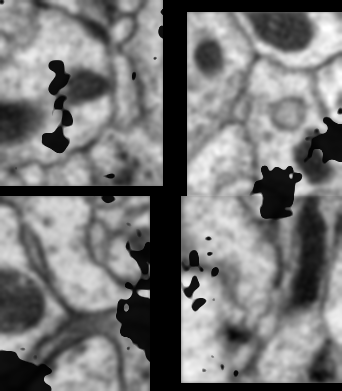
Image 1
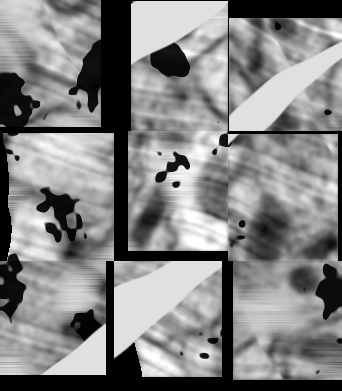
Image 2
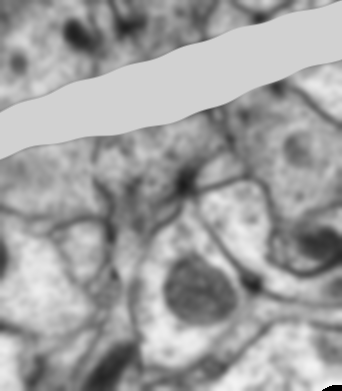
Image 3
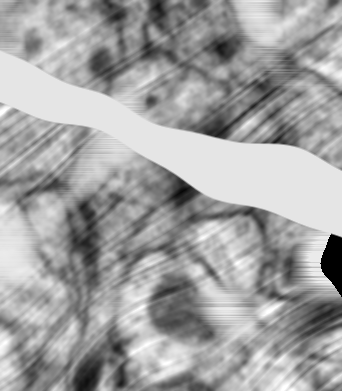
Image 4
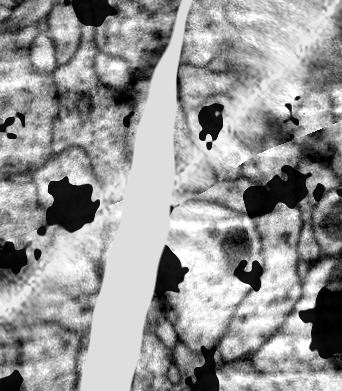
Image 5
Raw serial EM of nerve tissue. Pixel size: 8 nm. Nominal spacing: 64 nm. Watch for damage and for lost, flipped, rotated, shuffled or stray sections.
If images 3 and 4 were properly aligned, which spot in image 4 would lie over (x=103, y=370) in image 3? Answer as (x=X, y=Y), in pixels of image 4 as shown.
(x=91, y=356)

